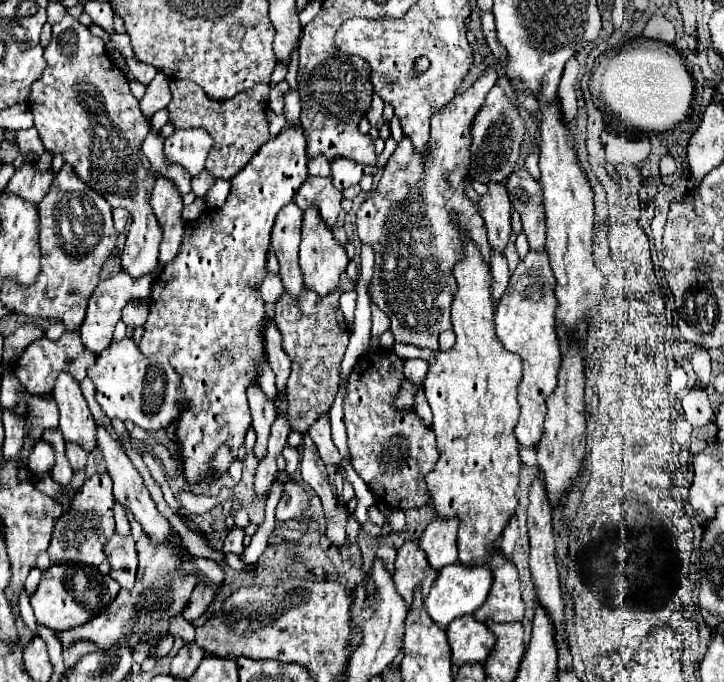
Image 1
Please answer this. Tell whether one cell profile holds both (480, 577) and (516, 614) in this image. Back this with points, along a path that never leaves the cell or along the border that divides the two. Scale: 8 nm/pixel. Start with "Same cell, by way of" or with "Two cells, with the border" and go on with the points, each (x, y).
Two cells, with the border (474, 615), (483, 606), (493, 587), (493, 575), (488, 565)

